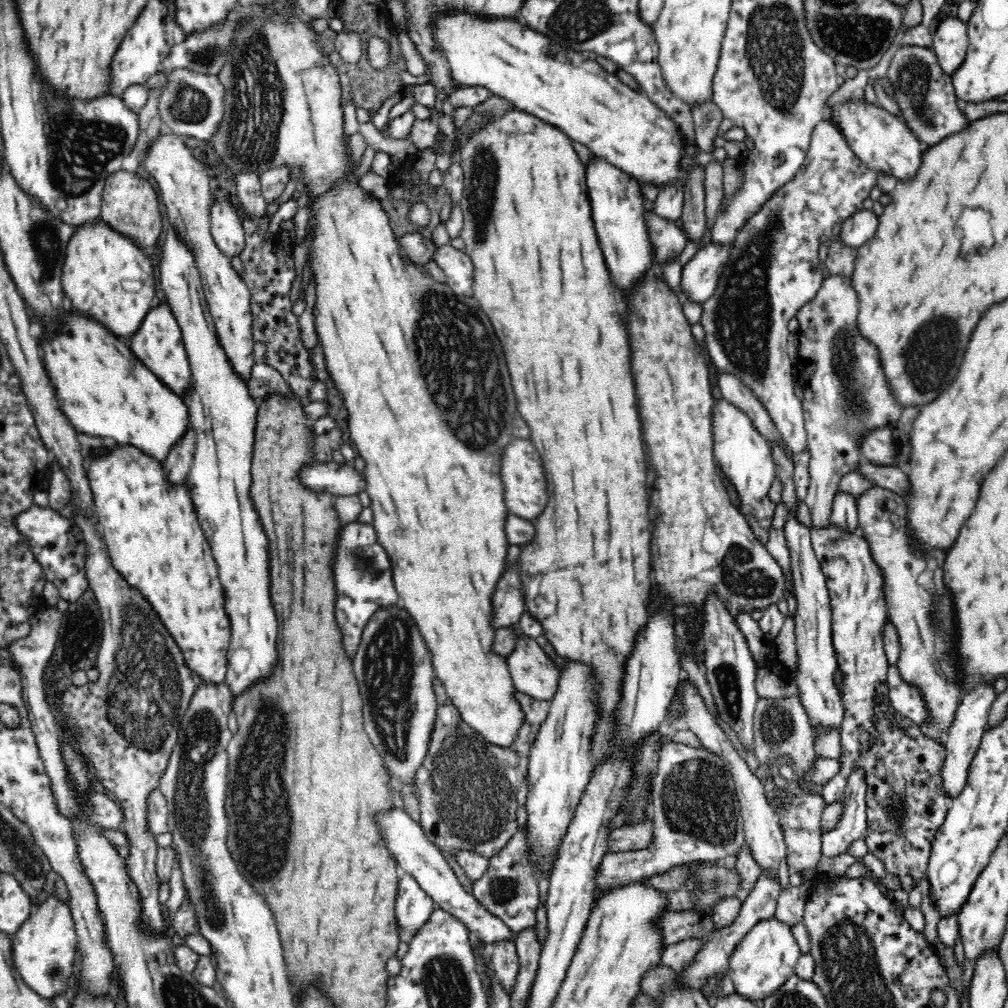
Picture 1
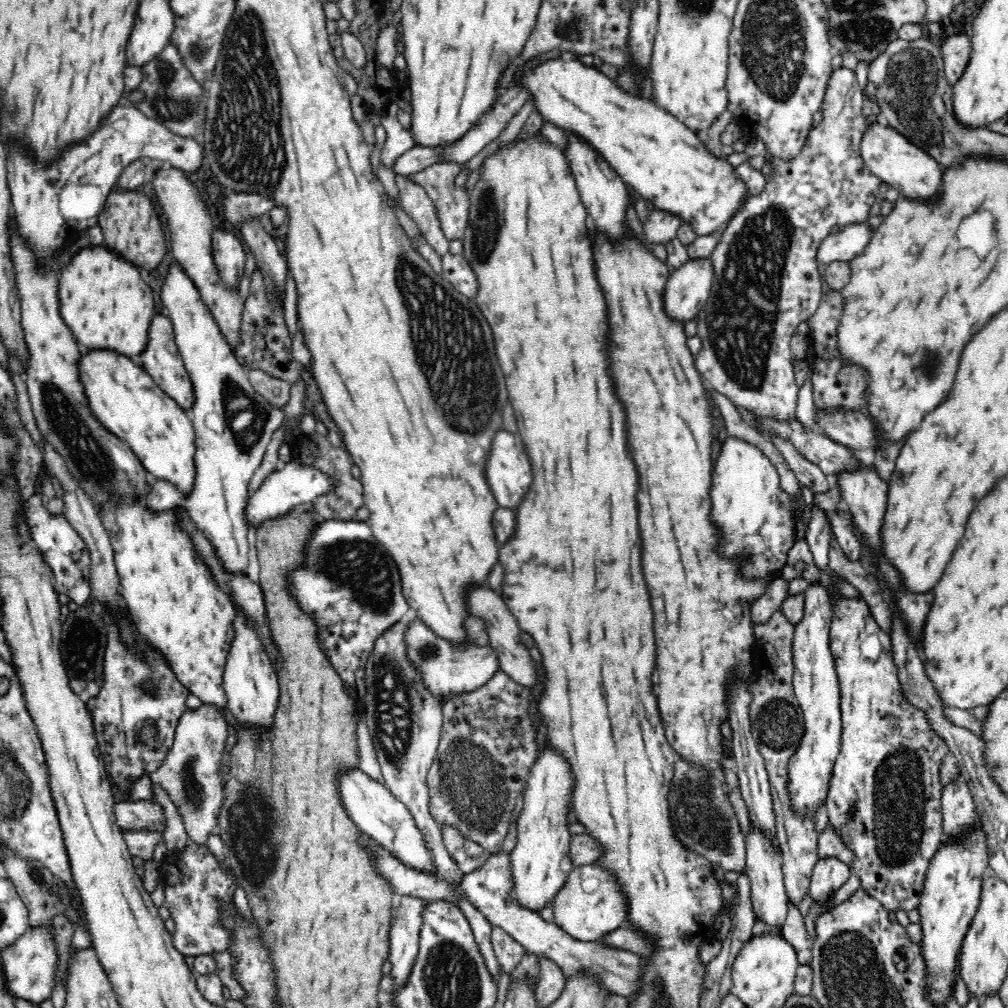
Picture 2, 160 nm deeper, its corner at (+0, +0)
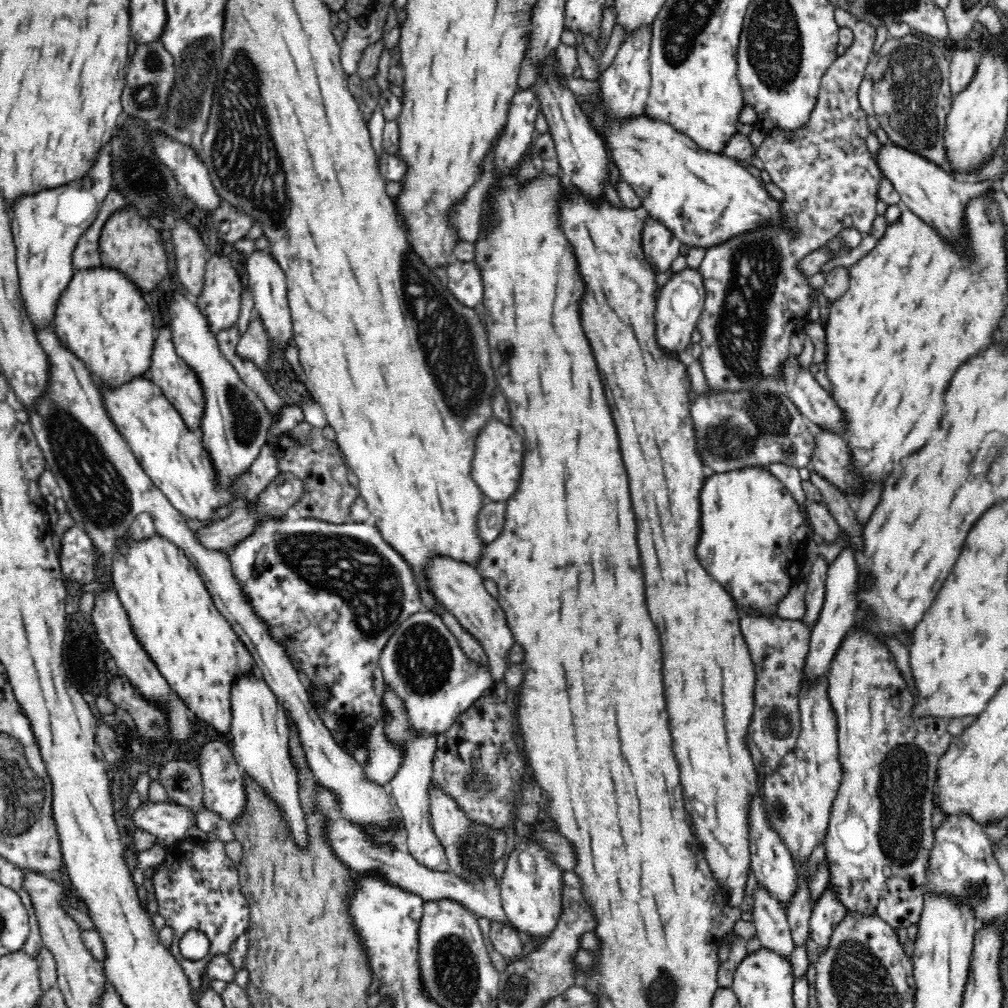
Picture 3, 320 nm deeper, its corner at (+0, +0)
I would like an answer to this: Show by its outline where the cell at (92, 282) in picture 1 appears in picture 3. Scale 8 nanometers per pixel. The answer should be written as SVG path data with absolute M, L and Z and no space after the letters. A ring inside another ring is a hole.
M96 268L96 270L78 270L58 301L53 330L58 341L82 361L90 371L93 381L99 389L120 388L134 378L148 376L151 356L154 348L154 316L144 302L144 294L128 278L116 270Z

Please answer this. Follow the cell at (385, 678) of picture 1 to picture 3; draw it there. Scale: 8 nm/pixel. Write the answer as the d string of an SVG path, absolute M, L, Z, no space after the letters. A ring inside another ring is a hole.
M387 687L385 690L385 705L389 708L389 717L378 729L386 734L388 741L402 745L406 749L406 760L398 774L390 781L392 794L396 798L396 809L401 822L406 829L409 853L425 868L432 871L448 871L449 865L444 847L438 841L434 829L430 825L429 785L433 775L433 759L437 748L435 736L413 736L409 728L404 703L394 695L394 691Z

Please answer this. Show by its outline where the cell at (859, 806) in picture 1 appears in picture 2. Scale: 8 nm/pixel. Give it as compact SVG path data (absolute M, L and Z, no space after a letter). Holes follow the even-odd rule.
M836 858L819 860L812 872L809 886L812 905L815 904L822 908L822 912L816 918L831 911L836 906L834 894L846 884L846 880L850 878L851 874L849 866Z

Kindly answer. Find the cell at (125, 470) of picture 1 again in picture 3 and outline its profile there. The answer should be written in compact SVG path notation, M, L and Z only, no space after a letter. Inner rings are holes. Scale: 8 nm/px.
M156 534L143 541L126 545L126 538L114 550L112 561L112 587L126 610L134 636L154 661L160 674L173 692L192 712L196 723L230 738L232 734L231 690L238 677L254 674L255 660L238 638L227 619L216 608L202 577L192 561L176 544Z

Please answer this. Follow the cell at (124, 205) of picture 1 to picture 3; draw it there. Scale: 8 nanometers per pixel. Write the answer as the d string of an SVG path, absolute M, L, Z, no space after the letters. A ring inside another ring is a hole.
M126 206L124 209L119 210L118 212L112 213L110 218L105 222L103 226L101 235L100 235L100 253L101 253L101 267L108 268L109 270L116 270L118 273L122 274L125 278L128 278L139 290L144 292L152 292L152 290L156 290L158 288L158 284L164 280L164 276L166 276L166 270L168 270L168 264L166 264L166 252L164 252L164 243L162 242L162 234L160 231L157 230L155 223L148 222L146 219L142 219L134 209L128 209L128 207L134 206Z

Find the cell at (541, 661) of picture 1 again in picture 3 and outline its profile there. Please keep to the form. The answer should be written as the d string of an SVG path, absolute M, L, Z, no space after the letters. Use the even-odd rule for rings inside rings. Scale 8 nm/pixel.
M432 554L426 566L422 568L421 587L428 594L432 594L435 601L444 610L450 612L454 618L482 645L484 652L489 658L490 675L493 681L502 681L504 671L508 668L506 658L508 652L514 645L512 631L508 627L504 609L500 608L500 603L494 599L484 589L483 579L480 572L473 565L467 562L458 562L448 556Z

